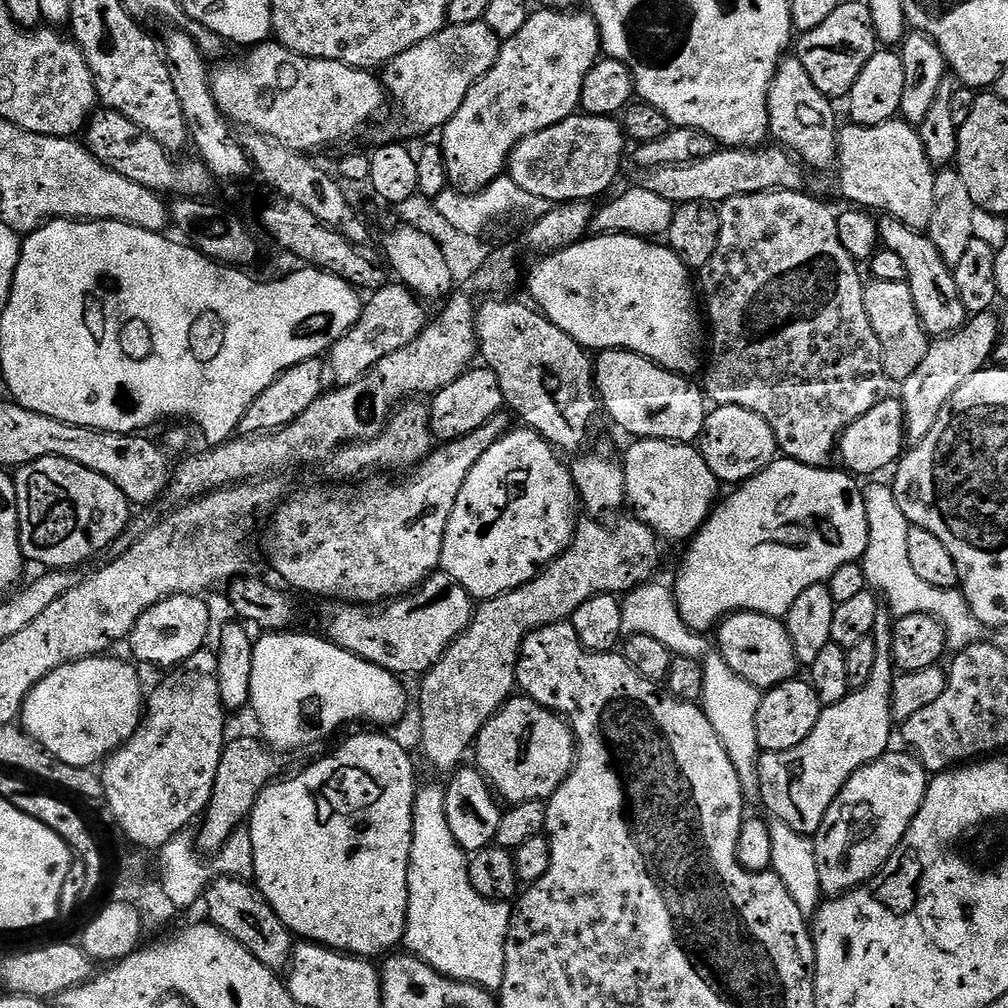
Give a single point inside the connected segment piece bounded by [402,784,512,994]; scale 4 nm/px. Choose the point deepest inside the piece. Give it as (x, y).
(450, 926)

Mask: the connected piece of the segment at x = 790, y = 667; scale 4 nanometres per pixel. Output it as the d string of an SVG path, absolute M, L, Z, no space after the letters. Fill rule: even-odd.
M733 612L731 616L723 617L719 621L715 636L718 651L730 666L730 670L746 678L746 682L750 682L756 688L767 690L776 688L788 680L797 679L796 648L792 645L788 625L783 619L761 612Z

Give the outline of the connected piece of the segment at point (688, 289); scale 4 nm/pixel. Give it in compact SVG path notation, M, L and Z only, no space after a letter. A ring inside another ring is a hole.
M596 234L591 238L579 240L561 252L545 255L537 259L540 261L529 272L527 269L526 288L528 284L531 303L544 313L545 318L554 322L558 330L570 334L570 338L574 338L585 350L619 348L625 352L636 352L682 376L691 377L692 372L699 373L702 368L700 339L703 336L705 339L706 332L702 327L698 292L693 277L692 280L688 277L691 276L689 268L672 253L671 248L660 242L623 234Z

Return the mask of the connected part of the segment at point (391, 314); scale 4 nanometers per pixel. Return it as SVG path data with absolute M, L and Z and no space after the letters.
M399 282L385 283L384 287L375 289L369 296L372 297L369 300L367 297L356 325L327 353L326 368L335 387L341 388L350 386L350 382L358 382L358 378L362 378L373 366L382 362L382 358L421 339L429 323L430 317L424 313L425 305Z

